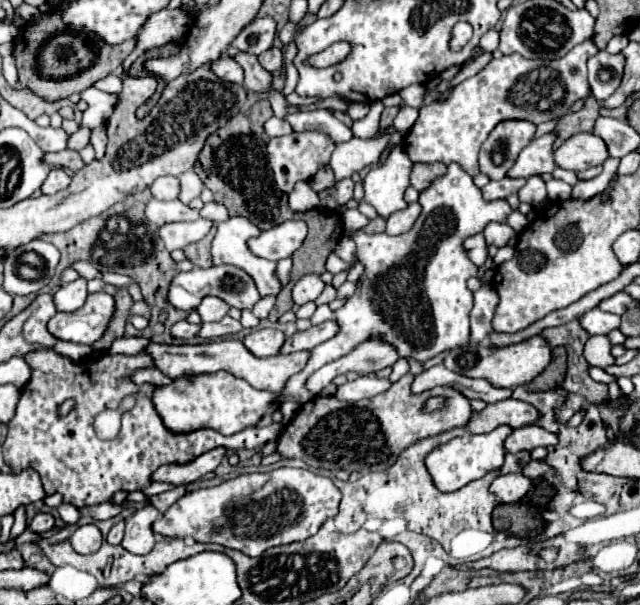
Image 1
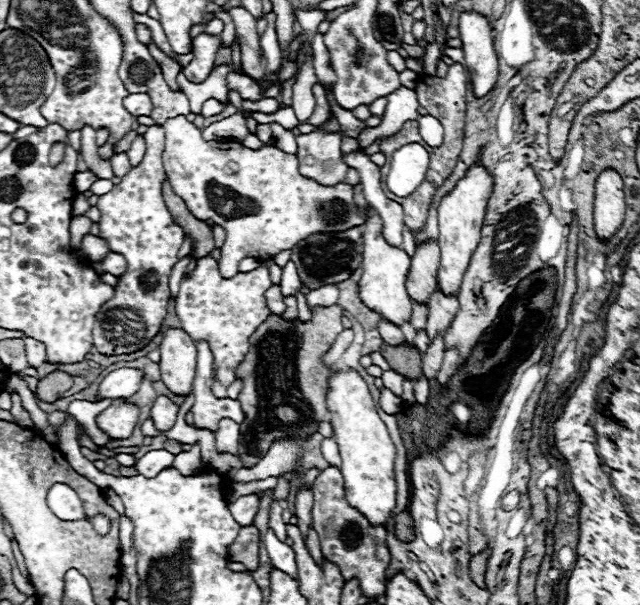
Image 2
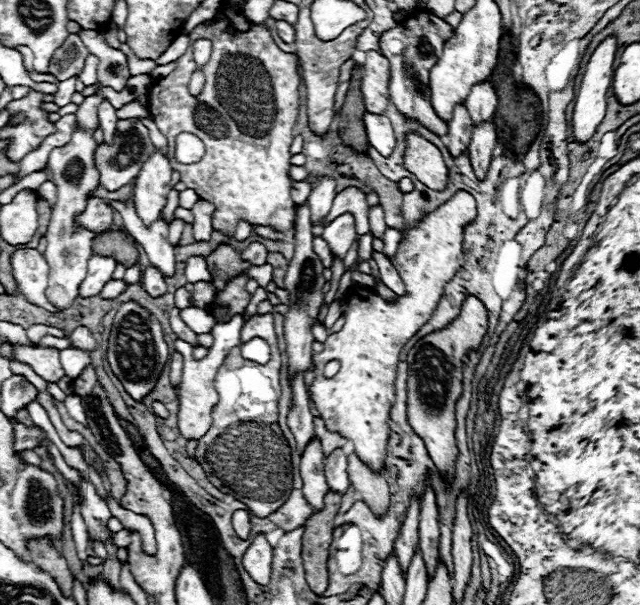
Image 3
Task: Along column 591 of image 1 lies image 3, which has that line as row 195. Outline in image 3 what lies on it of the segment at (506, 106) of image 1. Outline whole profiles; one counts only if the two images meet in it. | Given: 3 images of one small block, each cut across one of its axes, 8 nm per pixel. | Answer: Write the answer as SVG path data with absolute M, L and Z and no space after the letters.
M44 182L44 184L38 188L38 194L40 194L44 200L48 200L50 208L54 206L54 202L56 202L56 186L54 186L52 182Z

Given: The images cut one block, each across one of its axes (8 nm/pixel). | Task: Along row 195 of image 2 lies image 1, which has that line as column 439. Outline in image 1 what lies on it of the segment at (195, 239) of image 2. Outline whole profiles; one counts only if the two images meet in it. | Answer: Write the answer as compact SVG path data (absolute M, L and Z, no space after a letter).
M434 162L434 164L414 164L412 166L412 172L410 172L410 184L422 192L422 188L426 188L426 184L430 184L430 180L442 176L442 172L446 172L446 166L440 164L440 162Z

